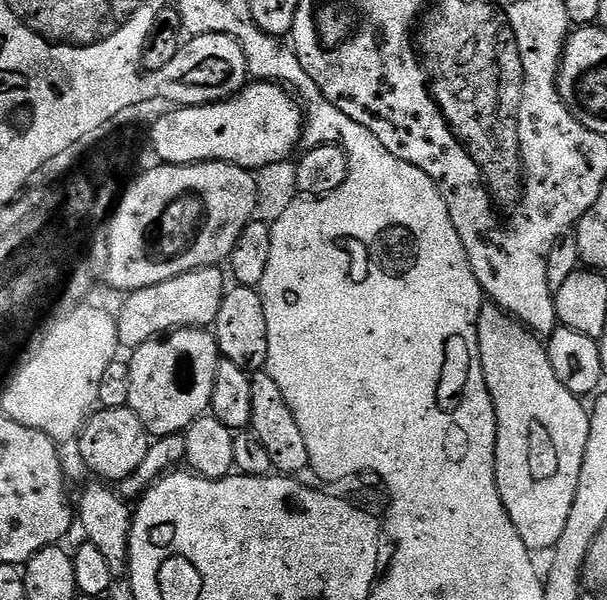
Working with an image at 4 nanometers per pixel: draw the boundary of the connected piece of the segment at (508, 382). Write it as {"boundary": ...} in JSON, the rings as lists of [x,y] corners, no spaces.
{"boundary":[[[482,304],[477,320],[477,342],[483,379],[495,407],[495,483],[530,551],[552,550],[567,527],[571,503],[579,487],[579,471],[587,451],[590,410],[555,375],[548,348],[533,330],[504,313],[498,305]]]}

